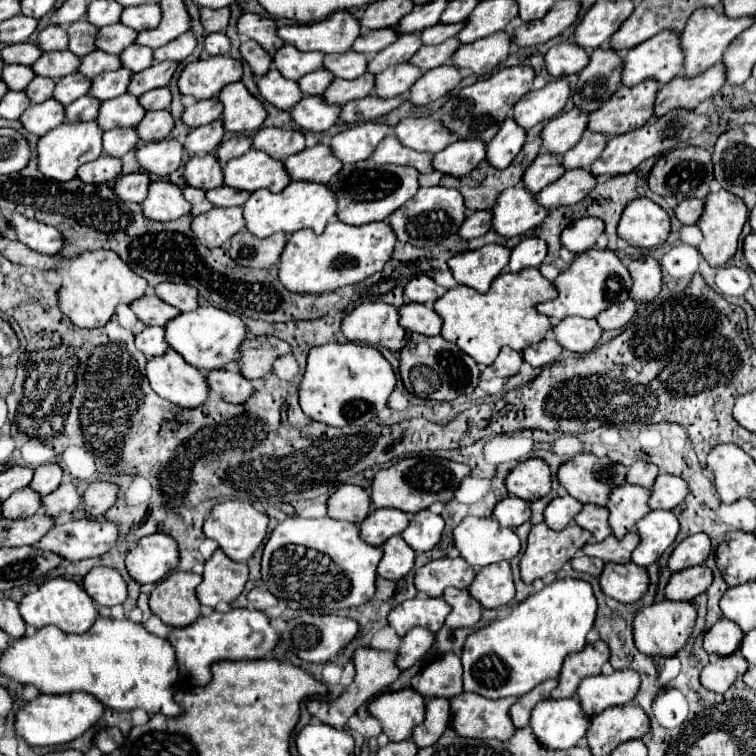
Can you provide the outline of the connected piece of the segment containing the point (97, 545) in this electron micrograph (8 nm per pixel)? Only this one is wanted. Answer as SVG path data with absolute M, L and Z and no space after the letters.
M79 519L53 527L37 547L51 551L65 561L101 557L117 541L117 525L105 519Z

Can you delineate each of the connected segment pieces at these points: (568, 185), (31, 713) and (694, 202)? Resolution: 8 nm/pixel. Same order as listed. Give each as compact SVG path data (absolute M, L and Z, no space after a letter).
M569 169L557 181L535 193L535 201L545 209L575 205L593 189L593 183L595 179L589 175L589 169Z
M67 693L67 695L39 695L29 701L17 713L17 735L23 737L31 747L55 747L79 739L83 733L93 729L105 713L105 705L89 693Z
M685 199L675 209L675 215L677 215L677 219L681 223L691 225L691 223L699 221L699 217L703 215L703 211L705 211L705 201L703 199Z

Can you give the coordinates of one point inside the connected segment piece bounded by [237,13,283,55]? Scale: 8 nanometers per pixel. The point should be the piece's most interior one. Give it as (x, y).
(253, 26)

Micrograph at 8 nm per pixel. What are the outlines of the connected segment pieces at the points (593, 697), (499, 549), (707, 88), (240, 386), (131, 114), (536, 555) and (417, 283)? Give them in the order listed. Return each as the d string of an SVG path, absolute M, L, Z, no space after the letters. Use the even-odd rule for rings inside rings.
M613 671L611 675L597 675L581 683L577 699L589 715L599 715L607 707L627 705L633 701L641 685L637 671Z
M467 517L455 529L453 537L461 557L471 563L475 571L497 561L509 561L521 549L517 533L509 527L503 527L493 517Z
M723 63L713 65L705 75L697 75L697 79L673 79L665 87L659 89L655 99L653 117L663 117L671 109L695 109L701 101L713 97L725 85Z
M213 371L207 373L207 379L211 391L221 395L227 403L245 403L255 393L251 381L235 371Z
M125 93L121 97L101 101L97 125L101 131L109 131L113 127L135 127L143 115L145 111L141 111L137 97Z
M545 523L535 525L521 559L523 581L531 585L535 579L541 579L551 571L557 573L589 539L593 539L593 535L577 523L571 523L563 531L553 531Z
M421 273L421 275L415 275L407 285L405 285L405 297L409 301L415 301L415 303L423 303L423 305L431 305L435 303L439 297L443 297L447 293L447 289L439 287L429 275Z

